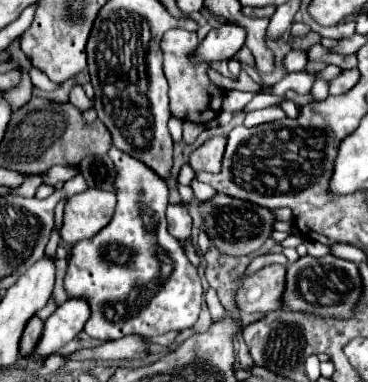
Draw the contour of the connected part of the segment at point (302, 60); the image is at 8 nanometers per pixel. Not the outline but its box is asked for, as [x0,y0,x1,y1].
[284,49,308,73]

